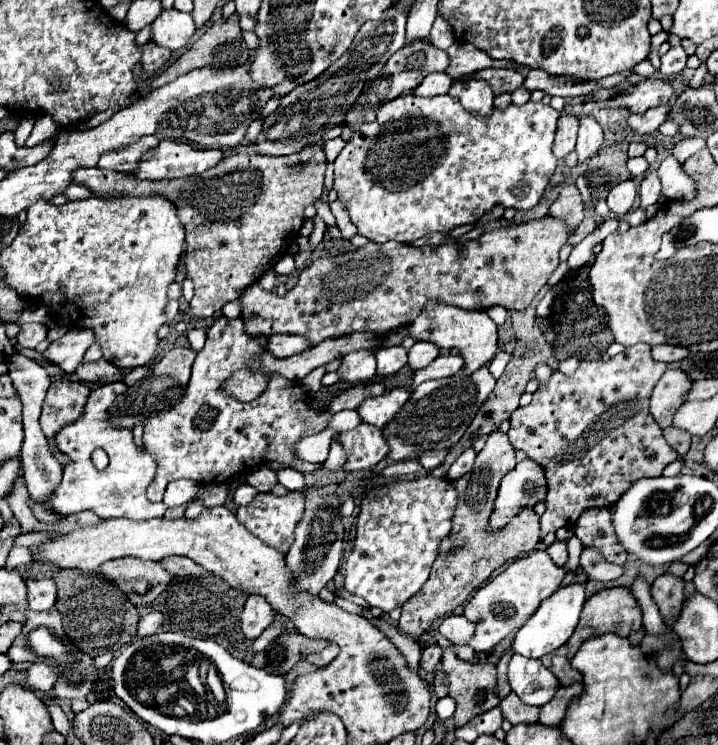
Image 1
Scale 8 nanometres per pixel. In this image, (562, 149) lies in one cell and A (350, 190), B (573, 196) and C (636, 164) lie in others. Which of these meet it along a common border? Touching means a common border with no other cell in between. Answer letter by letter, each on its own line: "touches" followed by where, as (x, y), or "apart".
A: touches (554, 140)
B: apart
C: apart

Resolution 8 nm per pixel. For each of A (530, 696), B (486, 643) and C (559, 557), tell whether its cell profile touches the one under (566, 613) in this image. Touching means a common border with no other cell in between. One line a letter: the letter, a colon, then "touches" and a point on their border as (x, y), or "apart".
A: touches (526, 656)
B: touches (536, 610)
C: apart

